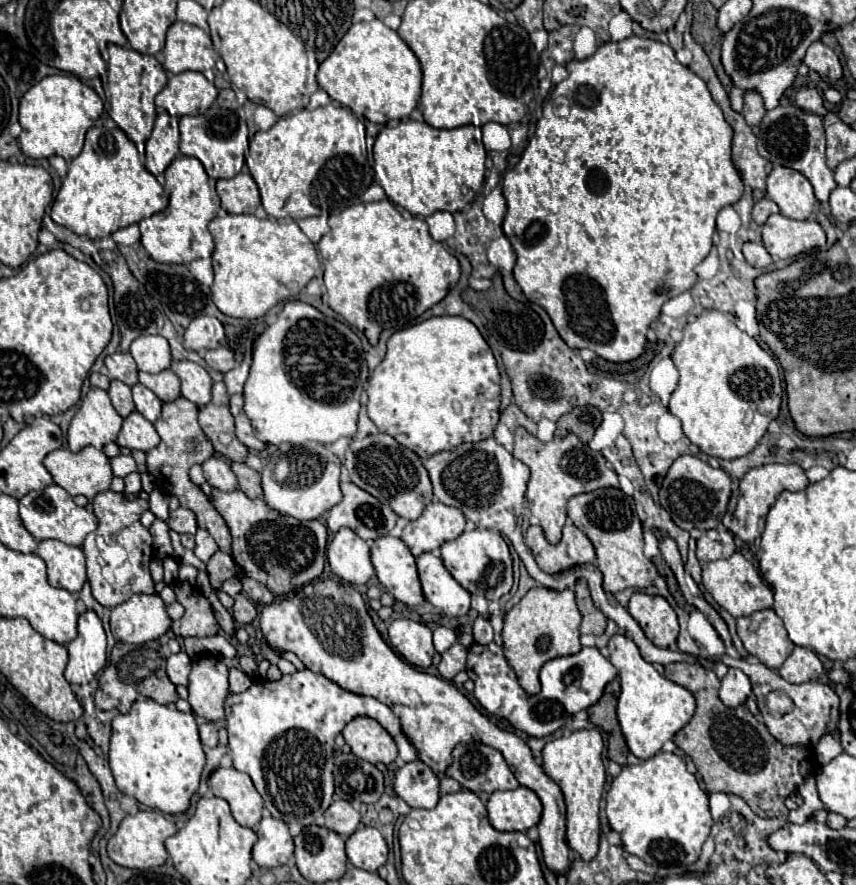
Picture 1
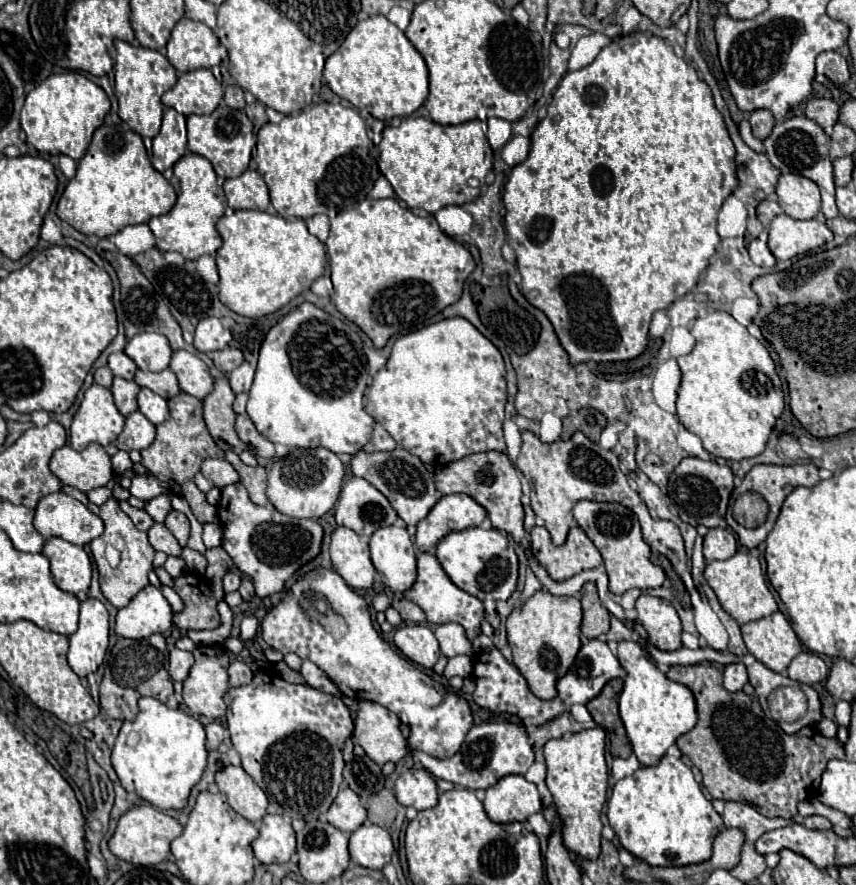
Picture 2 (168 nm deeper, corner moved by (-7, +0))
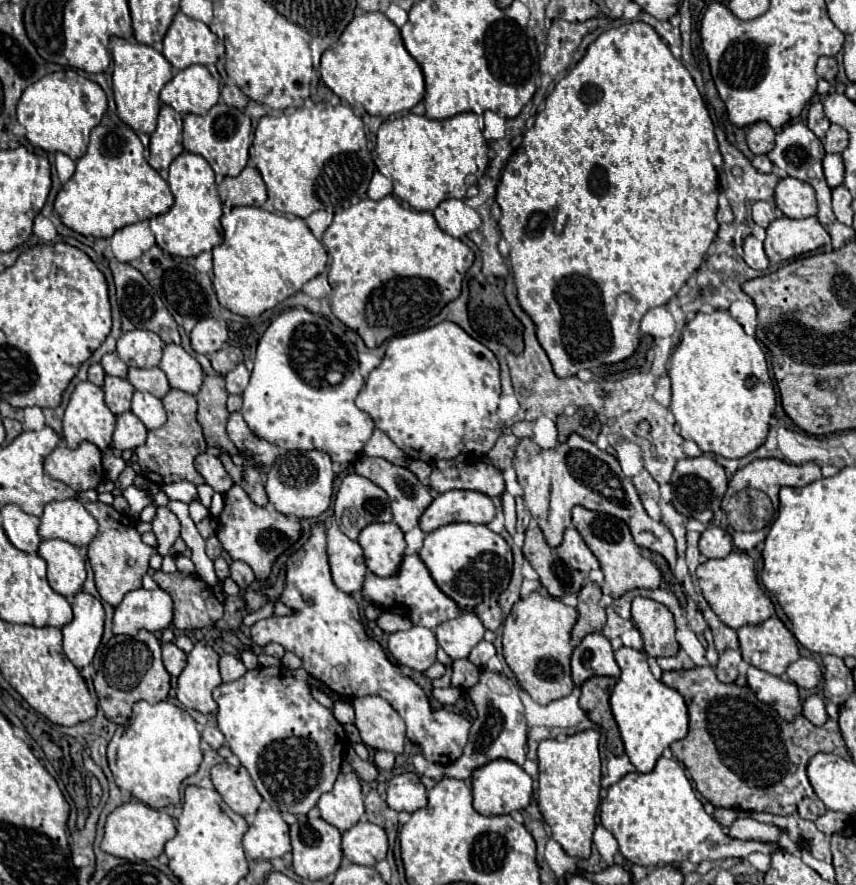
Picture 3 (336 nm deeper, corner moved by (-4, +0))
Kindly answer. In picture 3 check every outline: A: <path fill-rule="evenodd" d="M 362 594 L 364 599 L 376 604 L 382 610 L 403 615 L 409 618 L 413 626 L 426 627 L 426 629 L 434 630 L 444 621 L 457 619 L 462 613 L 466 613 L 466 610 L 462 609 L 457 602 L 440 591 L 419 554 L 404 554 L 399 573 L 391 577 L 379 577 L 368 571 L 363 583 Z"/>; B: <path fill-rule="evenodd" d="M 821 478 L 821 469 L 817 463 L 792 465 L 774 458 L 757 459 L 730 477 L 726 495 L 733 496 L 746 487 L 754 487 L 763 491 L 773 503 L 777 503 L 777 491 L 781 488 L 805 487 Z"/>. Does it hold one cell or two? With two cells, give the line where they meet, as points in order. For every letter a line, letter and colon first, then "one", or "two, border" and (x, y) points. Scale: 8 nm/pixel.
A: one
B: one

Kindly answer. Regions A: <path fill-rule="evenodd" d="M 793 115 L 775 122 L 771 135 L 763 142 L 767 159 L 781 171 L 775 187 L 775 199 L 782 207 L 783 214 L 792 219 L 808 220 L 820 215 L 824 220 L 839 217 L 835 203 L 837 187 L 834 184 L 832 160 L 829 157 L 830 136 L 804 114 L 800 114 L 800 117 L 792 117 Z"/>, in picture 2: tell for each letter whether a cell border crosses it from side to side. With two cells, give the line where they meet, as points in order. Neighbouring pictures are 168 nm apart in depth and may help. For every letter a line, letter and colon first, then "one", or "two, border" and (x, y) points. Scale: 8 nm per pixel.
A: two, border (781, 174), (791, 172), (802, 174), (809, 178), (818, 187), (821, 214)

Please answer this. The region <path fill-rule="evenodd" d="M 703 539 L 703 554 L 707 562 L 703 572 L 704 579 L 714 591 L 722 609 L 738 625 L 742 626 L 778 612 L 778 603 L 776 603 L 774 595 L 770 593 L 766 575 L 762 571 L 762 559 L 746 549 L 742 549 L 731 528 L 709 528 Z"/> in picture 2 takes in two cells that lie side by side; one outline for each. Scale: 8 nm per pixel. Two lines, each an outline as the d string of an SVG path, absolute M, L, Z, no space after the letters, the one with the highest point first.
M709 528L703 539L703 554L706 562L728 559L741 548L737 542L737 536L731 531L731 528Z
M740 548L737 553L728 559L707 562L704 569L704 579L714 591L722 609L740 626L778 612L778 603L768 589L762 564L763 561L760 557Z

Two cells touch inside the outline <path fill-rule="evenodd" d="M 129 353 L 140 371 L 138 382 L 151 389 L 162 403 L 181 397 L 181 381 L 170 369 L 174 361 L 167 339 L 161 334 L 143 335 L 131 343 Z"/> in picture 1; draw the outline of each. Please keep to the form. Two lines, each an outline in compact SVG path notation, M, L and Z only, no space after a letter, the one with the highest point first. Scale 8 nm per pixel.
M161 334L143 335L131 343L129 353L135 359L140 372L161 373L173 364L171 349L167 339Z
M164 369L156 374L140 372L138 382L151 389L162 403L175 401L181 397L181 381L173 369Z

